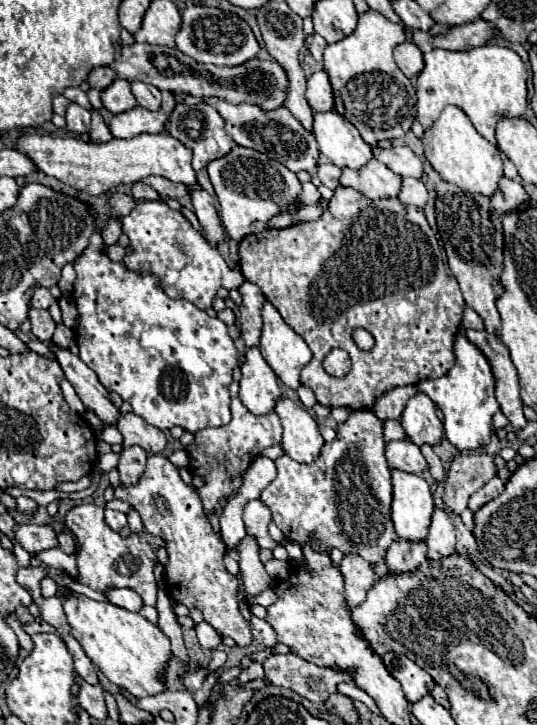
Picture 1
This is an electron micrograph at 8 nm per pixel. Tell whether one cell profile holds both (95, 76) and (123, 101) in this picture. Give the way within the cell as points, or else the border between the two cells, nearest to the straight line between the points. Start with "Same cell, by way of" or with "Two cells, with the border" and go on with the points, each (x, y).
Two cells, with the border (101, 92), (107, 89), (109, 85), (112, 85), (113, 81), (115, 81), (116, 78)

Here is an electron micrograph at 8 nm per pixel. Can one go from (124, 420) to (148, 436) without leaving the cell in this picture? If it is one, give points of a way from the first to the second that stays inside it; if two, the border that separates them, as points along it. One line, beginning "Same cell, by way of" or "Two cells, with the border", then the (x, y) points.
Same cell, by way of (136, 427)

